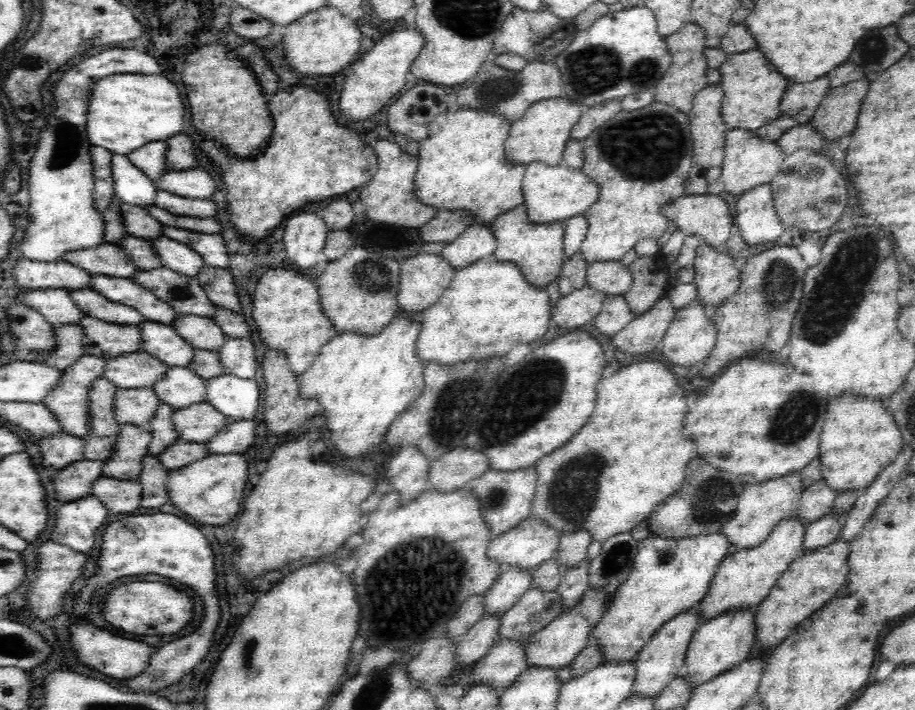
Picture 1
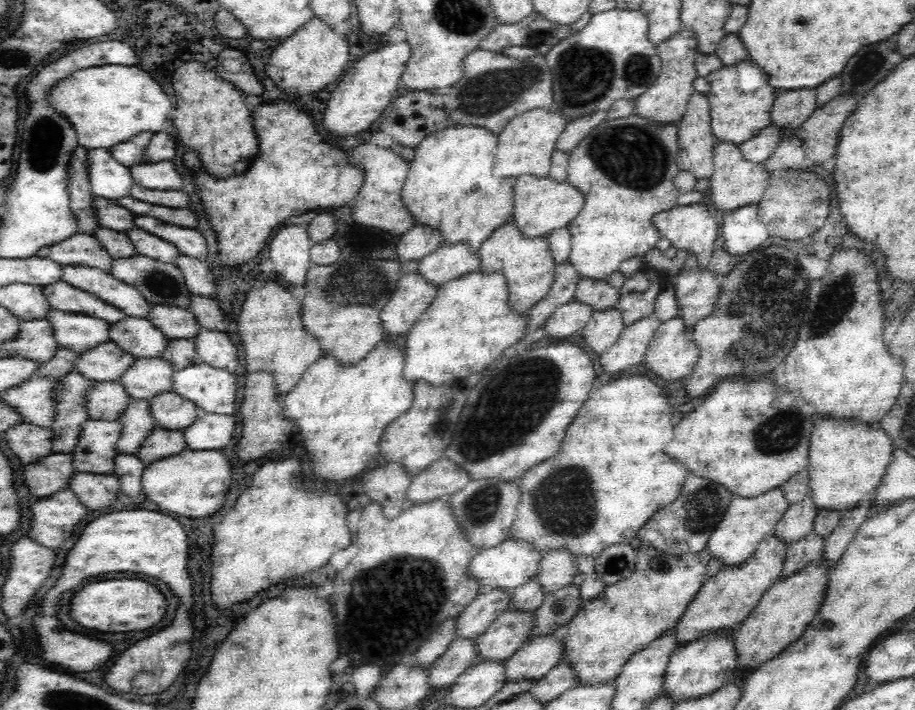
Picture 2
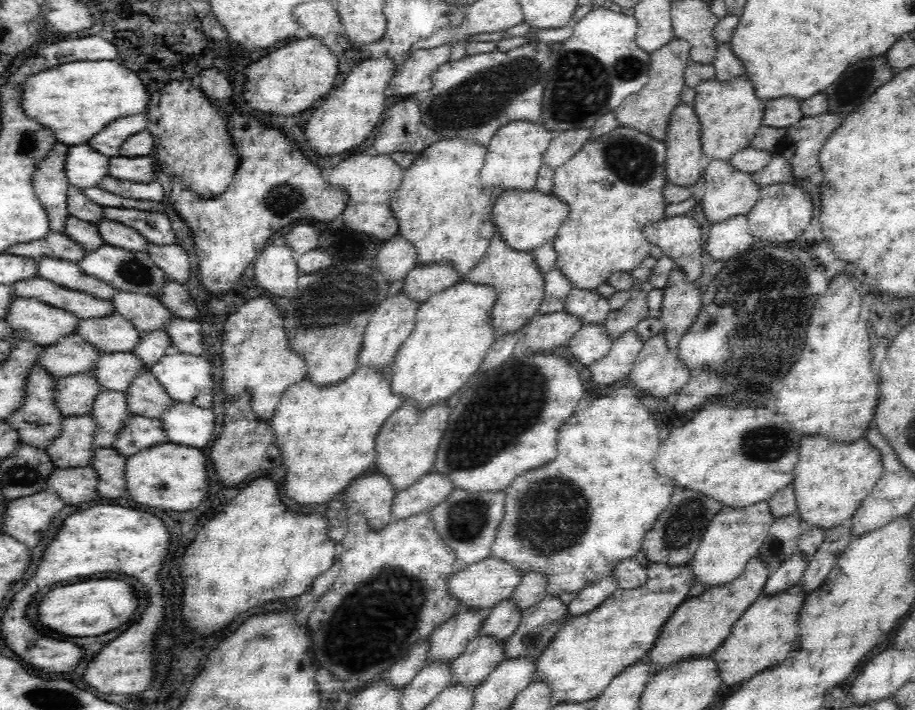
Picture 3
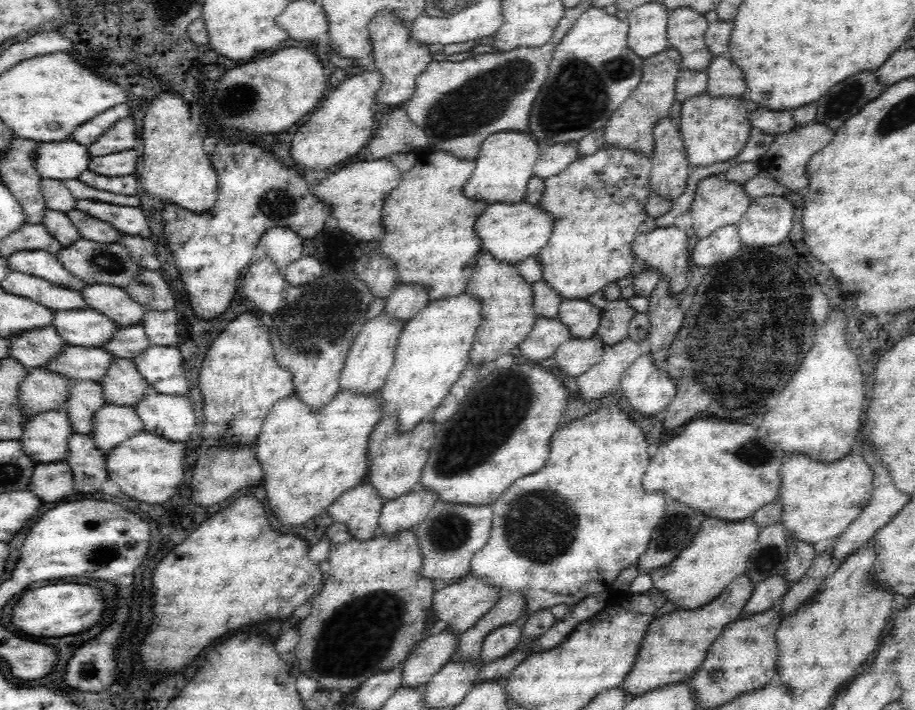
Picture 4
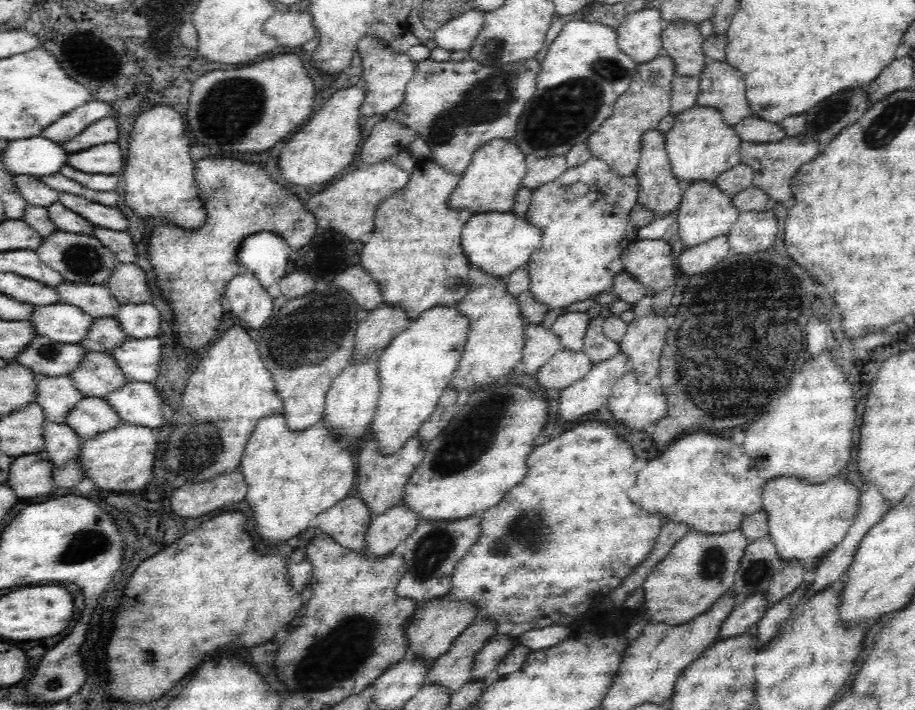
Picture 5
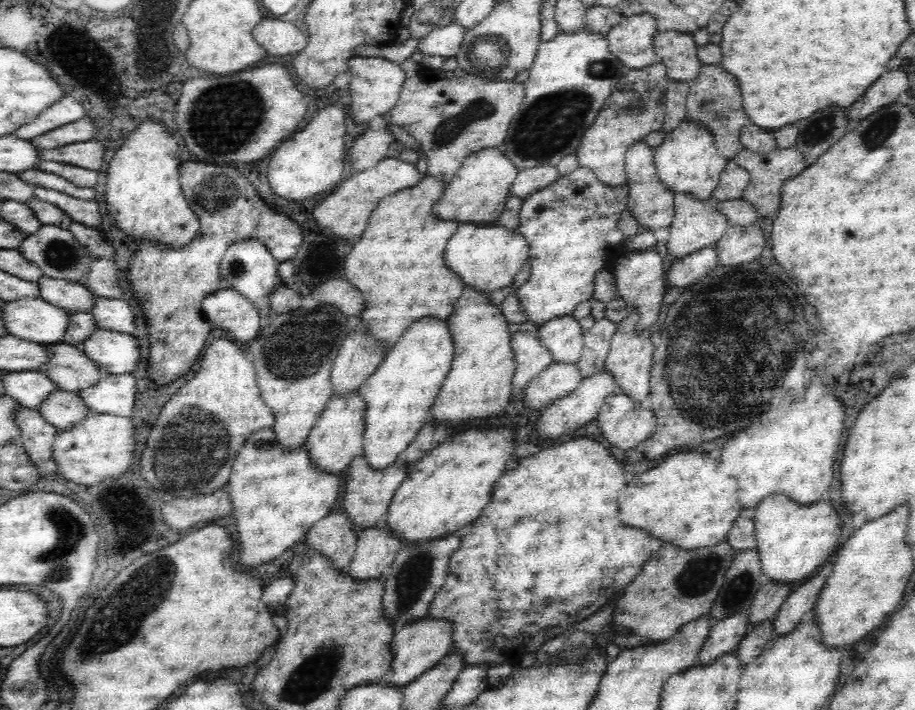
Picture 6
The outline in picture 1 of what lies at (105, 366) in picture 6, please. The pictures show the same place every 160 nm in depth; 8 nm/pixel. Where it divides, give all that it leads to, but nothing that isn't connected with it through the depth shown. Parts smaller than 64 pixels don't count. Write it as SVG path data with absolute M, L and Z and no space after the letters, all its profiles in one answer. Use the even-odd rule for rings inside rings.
M226 373L205 382L205 398L230 420L257 420L262 406L262 392L256 380Z

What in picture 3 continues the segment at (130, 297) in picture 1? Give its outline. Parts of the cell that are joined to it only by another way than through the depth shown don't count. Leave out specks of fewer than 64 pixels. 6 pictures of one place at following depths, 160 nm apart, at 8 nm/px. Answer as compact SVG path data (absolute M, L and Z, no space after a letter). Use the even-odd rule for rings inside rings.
M40 257L37 259L37 274L46 280L51 280L64 288L85 292L99 299L112 300L118 291L103 280L84 274L76 262L60 258Z

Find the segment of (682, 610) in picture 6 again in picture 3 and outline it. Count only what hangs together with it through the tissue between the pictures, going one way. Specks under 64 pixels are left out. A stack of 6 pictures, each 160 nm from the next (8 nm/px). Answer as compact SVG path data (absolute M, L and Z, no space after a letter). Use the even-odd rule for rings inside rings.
M760 500L744 508L724 507L710 521L699 547L688 562L696 582L716 587L733 582L742 575L750 560L759 552L767 532L776 517L771 513L768 500Z

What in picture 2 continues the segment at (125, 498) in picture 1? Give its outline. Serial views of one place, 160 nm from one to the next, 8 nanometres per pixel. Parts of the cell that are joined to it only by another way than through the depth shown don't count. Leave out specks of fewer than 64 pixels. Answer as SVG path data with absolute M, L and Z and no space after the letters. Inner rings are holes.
M76 473L70 479L69 489L73 490L78 500L92 512L116 504L118 493L121 489L121 482L113 474Z

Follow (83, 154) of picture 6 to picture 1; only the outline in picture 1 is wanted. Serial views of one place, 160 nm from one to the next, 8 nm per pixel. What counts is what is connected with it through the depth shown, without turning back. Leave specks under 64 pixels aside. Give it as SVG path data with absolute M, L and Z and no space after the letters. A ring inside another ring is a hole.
M186 169L180 172L170 170L155 185L162 191L198 200L213 200L219 192L212 175L204 169Z

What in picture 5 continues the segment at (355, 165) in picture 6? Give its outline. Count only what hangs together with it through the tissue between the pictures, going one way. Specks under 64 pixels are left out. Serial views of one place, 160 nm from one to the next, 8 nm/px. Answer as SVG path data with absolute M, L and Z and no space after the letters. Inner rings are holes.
M389 116L377 123L368 135L368 140L361 144L360 165L376 164L392 156L407 153L409 146L419 137L416 131Z

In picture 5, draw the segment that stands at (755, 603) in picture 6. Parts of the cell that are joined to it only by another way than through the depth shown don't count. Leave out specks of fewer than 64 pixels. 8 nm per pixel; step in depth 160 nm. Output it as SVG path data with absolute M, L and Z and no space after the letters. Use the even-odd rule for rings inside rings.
M786 561L783 566L770 581L766 598L773 605L780 602L786 596L794 593L804 582L805 565L798 561Z

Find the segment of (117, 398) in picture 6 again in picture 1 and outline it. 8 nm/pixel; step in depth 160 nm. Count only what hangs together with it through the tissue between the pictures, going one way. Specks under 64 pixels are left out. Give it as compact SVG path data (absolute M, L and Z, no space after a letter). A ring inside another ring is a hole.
M231 420L223 431L212 437L206 445L211 454L244 454L254 445L257 432L257 420Z

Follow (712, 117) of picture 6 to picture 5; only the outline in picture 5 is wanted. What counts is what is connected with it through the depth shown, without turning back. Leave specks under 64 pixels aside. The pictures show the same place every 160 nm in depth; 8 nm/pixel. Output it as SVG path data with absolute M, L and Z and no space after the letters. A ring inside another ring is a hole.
M709 60L702 69L700 78L697 102L700 107L718 109L725 124L735 125L744 116L751 114L742 74L731 64L725 60Z

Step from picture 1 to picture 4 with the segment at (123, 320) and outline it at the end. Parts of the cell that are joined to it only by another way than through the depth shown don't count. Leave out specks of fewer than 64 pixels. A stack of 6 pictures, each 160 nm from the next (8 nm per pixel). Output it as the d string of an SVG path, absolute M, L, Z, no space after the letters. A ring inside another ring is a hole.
M12 271L2 279L1 287L8 294L27 297L53 311L90 308L80 292L60 287L23 272Z

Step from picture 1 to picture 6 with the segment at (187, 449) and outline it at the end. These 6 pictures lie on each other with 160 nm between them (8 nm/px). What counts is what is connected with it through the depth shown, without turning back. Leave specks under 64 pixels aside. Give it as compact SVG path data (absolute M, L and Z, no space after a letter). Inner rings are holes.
M54 391L38 408L39 414L56 429L70 429L92 412L76 392Z

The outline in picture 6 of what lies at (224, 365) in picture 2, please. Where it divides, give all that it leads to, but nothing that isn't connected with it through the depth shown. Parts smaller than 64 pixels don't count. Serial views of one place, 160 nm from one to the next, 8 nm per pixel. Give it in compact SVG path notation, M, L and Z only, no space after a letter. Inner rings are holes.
M103 299L95 300L91 310L98 329L112 330L126 334L136 334L136 315L134 309L126 299Z

